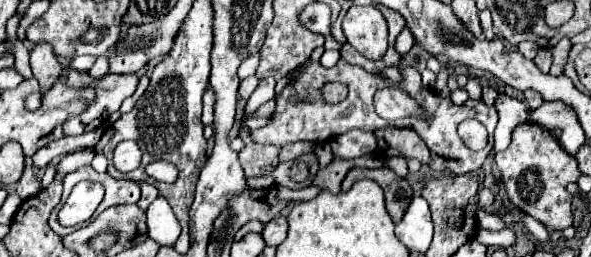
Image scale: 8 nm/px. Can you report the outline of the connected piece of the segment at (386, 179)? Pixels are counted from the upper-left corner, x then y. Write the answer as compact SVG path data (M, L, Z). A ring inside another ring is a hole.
M355 167L347 173L345 181L343 181L343 191L347 191L355 181L361 179L373 179L375 183L379 183L385 191L385 201L387 201L387 211L391 215L391 219L395 223L399 223L399 219L403 219L411 199L413 199L413 189L407 183L407 179L397 177L391 169L381 167L381 169L363 169L363 167Z

